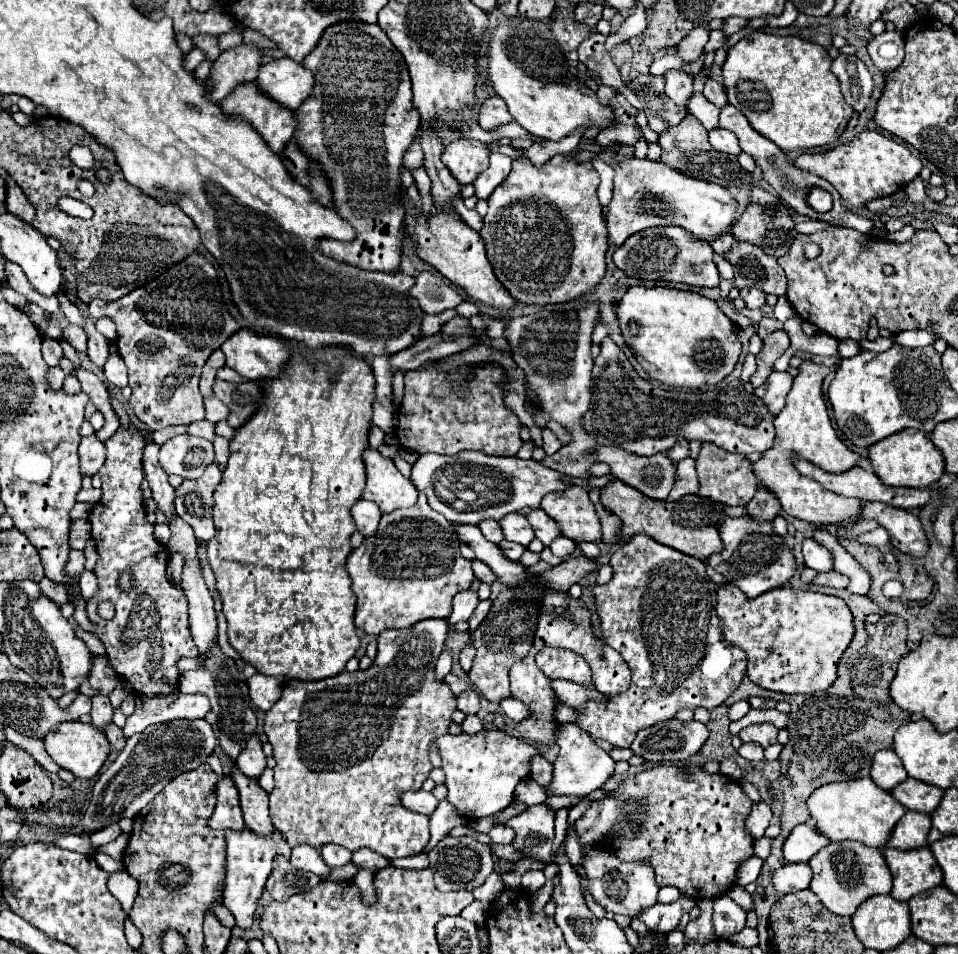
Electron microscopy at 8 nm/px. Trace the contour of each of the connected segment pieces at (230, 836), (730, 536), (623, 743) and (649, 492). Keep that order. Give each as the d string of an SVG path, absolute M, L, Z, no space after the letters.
M249 828L225 830L225 840L227 840L227 876L225 876L223 904L233 912L239 928L249 928L253 924L257 900L271 874L271 864L275 856L289 854L291 846L283 840L283 834L277 830L271 836L261 836Z
M727 518L723 520L721 540L723 552L709 556L707 562L721 572L729 582L737 584L747 596L759 596L767 590L779 588L789 582L789 578L797 572L797 562L789 546L783 544L783 536L775 534L773 522L757 522L755 518Z
M645 532L631 536L621 544L613 556L613 580L605 586L595 586L595 602L601 616L603 638L613 650L617 650L631 668L631 688L621 698L611 698L607 704L589 700L581 706L579 726L595 738L607 740L617 748L629 748L631 740L641 728L649 728L657 722L669 720L683 708L703 706L707 710L723 704L731 692L741 684L745 676L747 656L741 648L727 644L721 634L721 620L715 612L715 582L707 576L705 564L699 558L677 552L659 544Z
M597 446L597 460L607 462L621 482L655 500L667 500L675 482L675 464L665 454L639 456L623 448Z

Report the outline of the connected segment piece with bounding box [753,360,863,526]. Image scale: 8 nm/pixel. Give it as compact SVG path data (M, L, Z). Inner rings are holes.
M805 360L799 366L799 374L793 380L793 388L787 394L787 404L785 408L777 414L775 418L775 428L777 428L777 436L775 436L775 444L773 448L769 448L763 458L759 462L753 464L755 474L761 480L761 486L769 488L781 502L781 508L801 520L807 520L811 524L833 524L839 526L843 522L855 520L859 518L861 510L863 510L863 500L859 498L845 498L839 494L833 494L829 490L825 490L819 482L815 482L813 478L807 478L803 474L797 472L793 460L803 458L819 468L823 468L825 472L847 472L855 466L861 464L861 456L853 450L849 450L837 436L837 432L833 430L831 418L827 414L827 406L823 400L823 378L829 374L829 368L825 366L817 366L815 362Z

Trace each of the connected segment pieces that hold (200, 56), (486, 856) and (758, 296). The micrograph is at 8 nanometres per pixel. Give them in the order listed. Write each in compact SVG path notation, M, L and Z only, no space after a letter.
M193 48L193 50L185 56L185 60L183 60L183 68L187 68L187 72L193 72L203 60L205 60L205 54L203 54L201 50Z
M445 836L431 852L429 852L429 868L435 874L435 886L441 892L451 890L473 890L485 882L485 878L493 872L493 858L487 844L477 842L471 836Z
M745 288L741 290L741 298L745 300L747 308L761 308L765 304L765 294L757 288Z

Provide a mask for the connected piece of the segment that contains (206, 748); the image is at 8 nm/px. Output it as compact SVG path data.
M205 718L199 720L173 720L167 724L155 724L145 732L131 736L121 750L119 758L97 778L93 786L93 798L89 810L95 810L93 824L85 824L83 834L93 834L121 818L137 816L175 776L199 768L215 750L217 740L211 724Z

